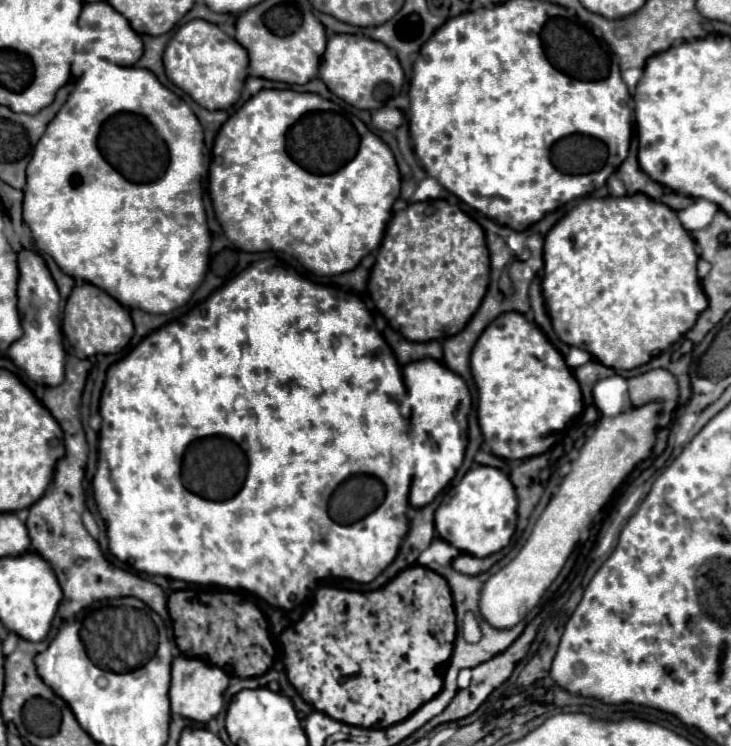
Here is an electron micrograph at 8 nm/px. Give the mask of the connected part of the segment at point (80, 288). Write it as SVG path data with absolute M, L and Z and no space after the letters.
M83 281L73 287L67 299L63 315L63 333L75 349L75 355L85 359L97 353L119 353L123 347L127 347L133 337L133 321L129 311L119 301L115 301L103 289Z

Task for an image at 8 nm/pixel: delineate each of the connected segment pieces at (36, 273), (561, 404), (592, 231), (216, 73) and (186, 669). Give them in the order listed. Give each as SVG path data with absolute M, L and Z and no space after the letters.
M21 249L17 253L19 263L19 313L21 313L21 327L23 337L11 343L9 357L13 363L23 369L31 381L39 385L59 385L63 381L65 369L65 349L63 349L63 335L61 335L61 319L59 319L59 291L57 285L43 261L41 255L29 249Z
M503 313L481 333L471 353L471 371L479 389L479 427L485 443L497 457L527 459L549 451L561 439L567 423L583 411L583 395L579 383L567 367L564 356L543 335L543 331L521 313Z
M643 193L627 197L587 197L573 207L545 237L545 269L541 289L557 337L591 353L613 369L635 369L659 351L681 339L707 307L707 297L697 277L693 237L683 229L677 213Z
M193 19L181 25L163 53L163 65L169 81L209 111L229 109L237 103L247 79L247 63L247 51L217 25L203 19Z
M175 657L173 659L173 667L171 667L171 689L169 689L169 697L171 697L171 711L199 721L199 723L207 723L209 719L213 719L225 705L223 701L223 693L229 685L229 677L223 673L223 669L209 665L201 659L191 659L191 657Z

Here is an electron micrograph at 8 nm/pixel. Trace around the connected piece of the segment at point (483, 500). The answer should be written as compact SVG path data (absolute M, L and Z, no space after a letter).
M487 465L471 467L459 481L459 485L449 489L439 509L435 511L435 529L439 537L455 545L459 551L475 557L487 557L509 545L515 533L515 525L517 525L515 487L501 469Z

